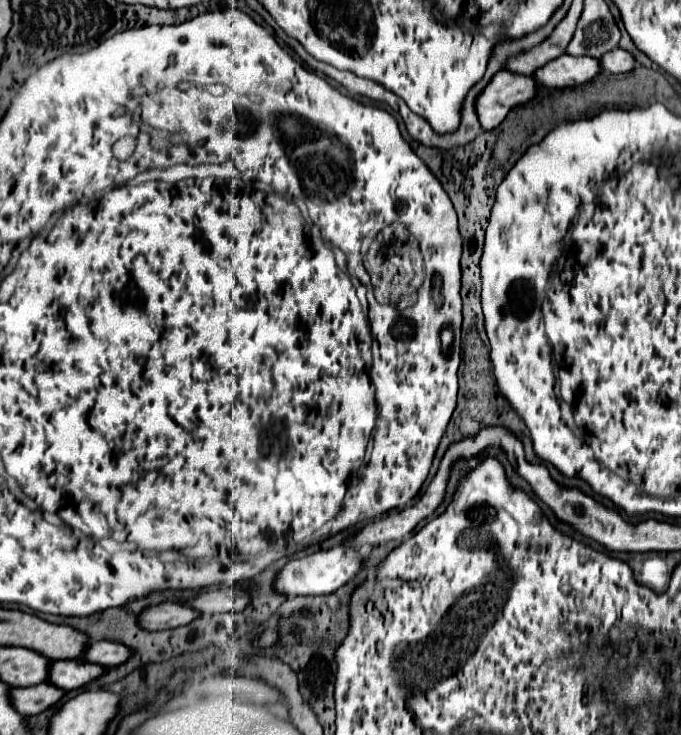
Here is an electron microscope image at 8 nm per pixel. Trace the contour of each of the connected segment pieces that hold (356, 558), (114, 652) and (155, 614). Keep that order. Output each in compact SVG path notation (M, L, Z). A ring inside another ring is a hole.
M332 547L328 551L318 551L302 559L288 559L280 573L272 581L272 589L280 595L328 595L348 583L360 571L362 557L344 547Z
M96 641L96 643L88 643L82 659L88 663L98 663L102 667L114 667L124 663L130 657L130 649L120 645L120 643L112 643L112 641Z
M160 603L150 605L138 615L140 629L146 631L158 631L158 629L174 629L180 625L188 625L194 617L198 617L198 611L178 605L178 603Z

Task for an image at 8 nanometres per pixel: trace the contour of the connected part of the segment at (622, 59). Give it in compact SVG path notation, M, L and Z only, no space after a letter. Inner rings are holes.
M616 47L610 53L604 53L604 57L600 57L600 67L602 71L610 73L628 73L634 69L634 59L630 53Z

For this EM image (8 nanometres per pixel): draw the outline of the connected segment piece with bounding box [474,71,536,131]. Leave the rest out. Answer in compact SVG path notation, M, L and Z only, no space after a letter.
M498 71L474 101L482 129L484 131L496 129L512 107L526 103L534 95L536 95L536 81L532 77Z

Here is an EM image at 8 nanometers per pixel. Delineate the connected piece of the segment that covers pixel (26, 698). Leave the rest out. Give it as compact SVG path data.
M40 683L40 685L32 685L32 687L12 687L8 695L10 695L12 707L18 713L36 715L36 713L42 713L44 709L48 709L52 703L56 703L64 695L64 691L56 689L54 685Z

